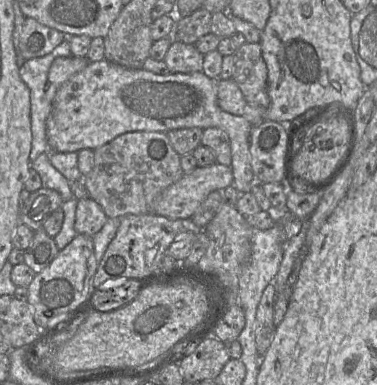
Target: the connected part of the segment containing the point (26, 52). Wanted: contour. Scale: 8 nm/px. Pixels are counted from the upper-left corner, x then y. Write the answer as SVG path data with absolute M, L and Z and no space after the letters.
M26 17L19 39L21 55L26 60L43 57L60 45L67 35Z

